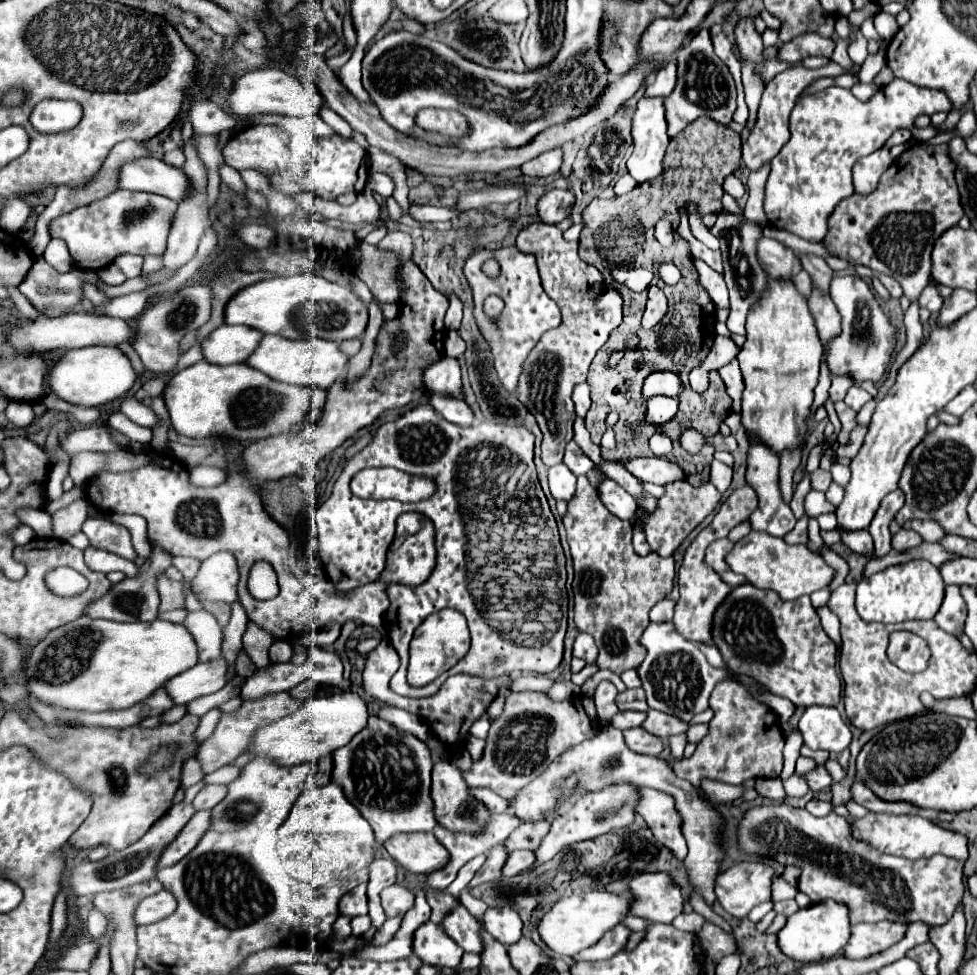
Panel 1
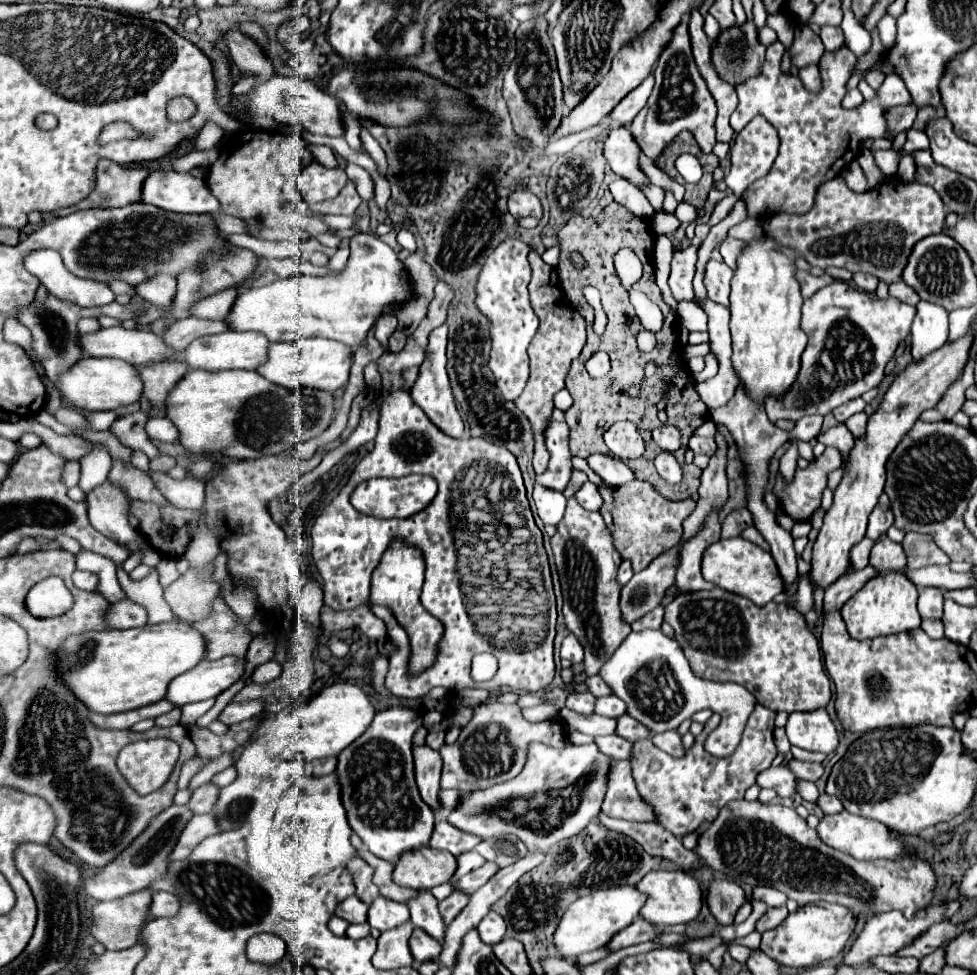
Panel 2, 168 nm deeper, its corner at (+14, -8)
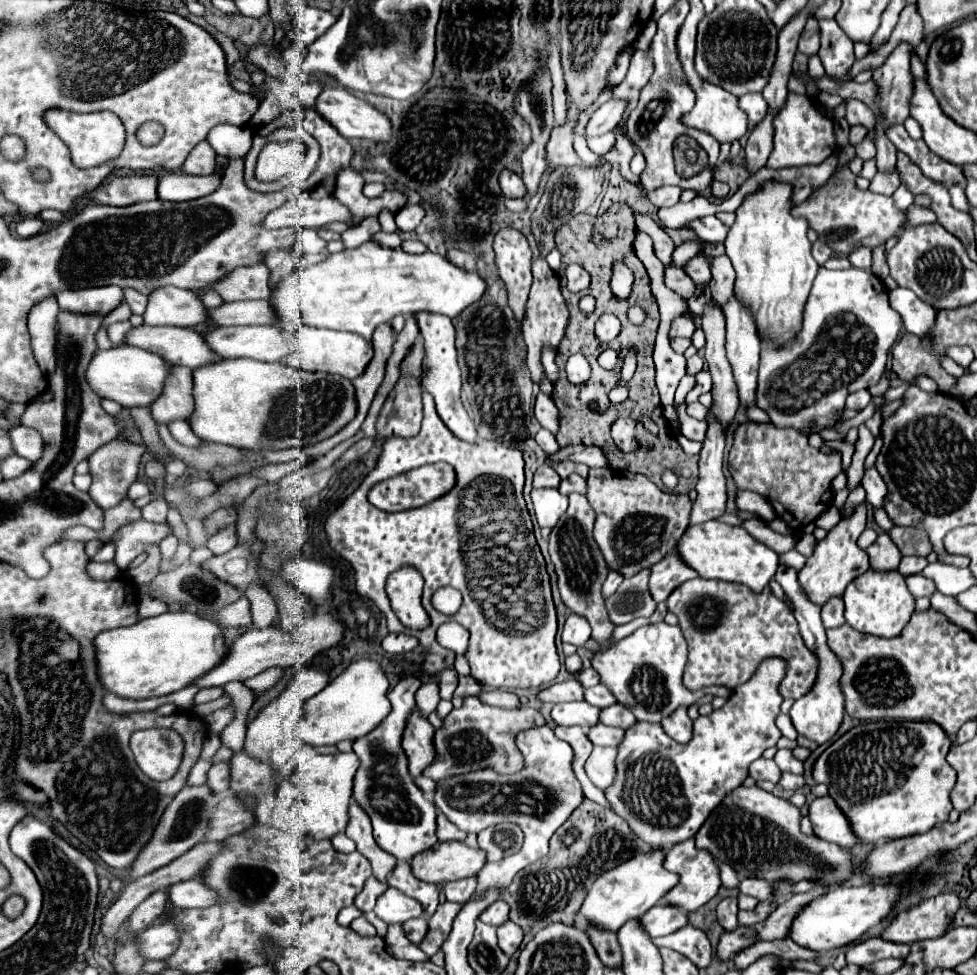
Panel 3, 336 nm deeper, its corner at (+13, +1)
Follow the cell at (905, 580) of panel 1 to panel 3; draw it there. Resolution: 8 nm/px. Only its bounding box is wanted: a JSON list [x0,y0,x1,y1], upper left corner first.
[843,570,915,638]

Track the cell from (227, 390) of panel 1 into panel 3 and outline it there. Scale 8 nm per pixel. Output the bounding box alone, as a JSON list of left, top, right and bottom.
[187,358,355,450]

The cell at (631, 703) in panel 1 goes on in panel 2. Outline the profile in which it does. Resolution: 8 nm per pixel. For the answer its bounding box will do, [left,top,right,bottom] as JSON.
[594,695,626,719]

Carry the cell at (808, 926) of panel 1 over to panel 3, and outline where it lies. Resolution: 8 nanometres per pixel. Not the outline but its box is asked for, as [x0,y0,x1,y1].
[789,886,899,952]

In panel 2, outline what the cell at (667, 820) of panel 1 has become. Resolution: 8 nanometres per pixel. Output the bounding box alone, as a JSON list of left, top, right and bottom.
[602,761,654,821]

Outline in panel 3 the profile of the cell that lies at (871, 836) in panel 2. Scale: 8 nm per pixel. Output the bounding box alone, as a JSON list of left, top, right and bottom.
[809,796,859,850]

